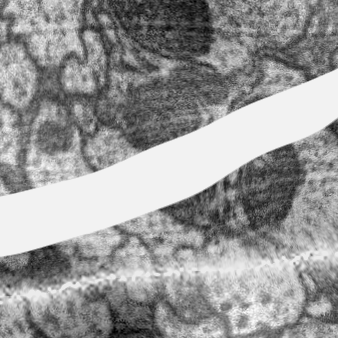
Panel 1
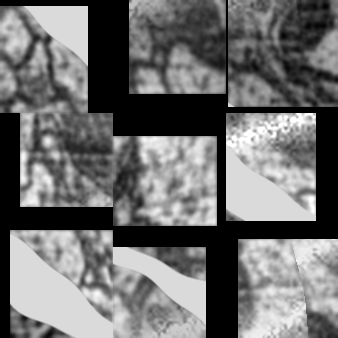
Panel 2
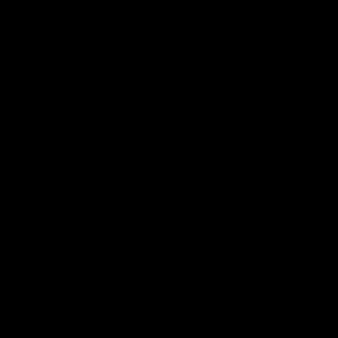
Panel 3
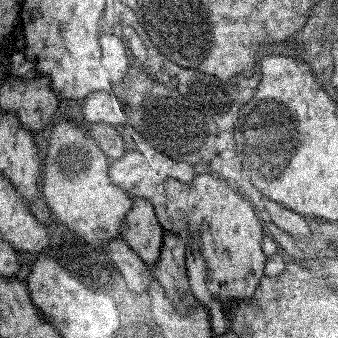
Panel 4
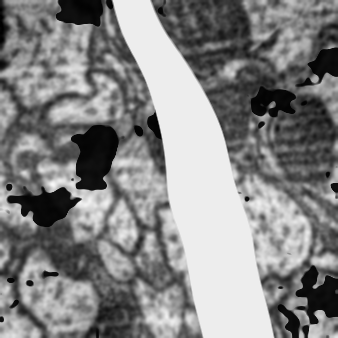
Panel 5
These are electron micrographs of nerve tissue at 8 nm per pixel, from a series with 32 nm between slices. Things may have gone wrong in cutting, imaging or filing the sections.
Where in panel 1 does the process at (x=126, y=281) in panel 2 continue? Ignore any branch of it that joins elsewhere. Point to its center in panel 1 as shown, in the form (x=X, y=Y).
(x=12, y=75)

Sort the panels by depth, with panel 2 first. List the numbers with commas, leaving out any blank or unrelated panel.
2, 5, 1, 4

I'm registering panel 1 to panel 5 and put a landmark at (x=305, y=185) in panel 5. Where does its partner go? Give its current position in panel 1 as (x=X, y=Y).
(x=268, y=231)

